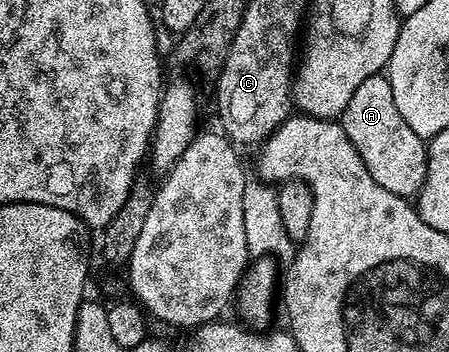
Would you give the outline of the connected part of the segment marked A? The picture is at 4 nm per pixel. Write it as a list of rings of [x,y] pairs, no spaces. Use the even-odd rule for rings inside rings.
[[[384,74],[367,77],[367,81],[351,93],[351,101],[347,101],[347,109],[339,117],[339,122],[351,145],[355,145],[355,153],[359,153],[367,173],[371,173],[378,185],[383,185],[387,193],[416,196],[427,177],[427,143],[415,133],[415,129],[411,129],[411,125],[407,125],[407,121],[403,121]]]

